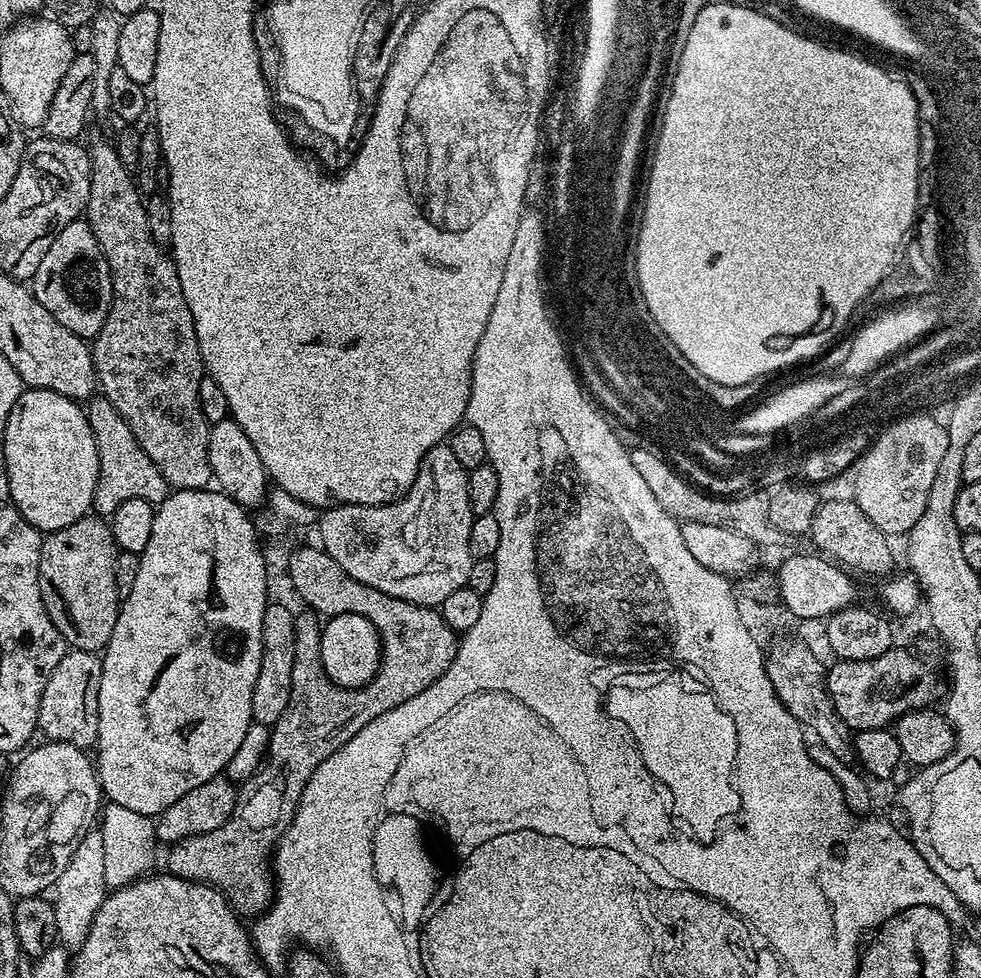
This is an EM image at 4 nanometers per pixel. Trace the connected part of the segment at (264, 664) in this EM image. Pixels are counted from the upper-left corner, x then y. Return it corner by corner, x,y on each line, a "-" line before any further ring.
269,603
262,618
262,658
258,670
258,682
250,702
253,721
267,726
274,725
282,718
282,710
290,702
292,675
298,671
296,664
295,620
297,613
284,604

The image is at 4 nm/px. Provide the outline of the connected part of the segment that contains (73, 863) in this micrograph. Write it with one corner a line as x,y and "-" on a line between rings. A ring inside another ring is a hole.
100,830
92,831
85,831
76,841
74,854
70,854
70,862
66,865
66,870
62,870
58,882
54,885
56,897
52,896
50,900
56,923
55,939
69,950
73,950
80,940
84,939
85,934
90,934
94,914
98,914
110,888
110,881
105,875
103,834

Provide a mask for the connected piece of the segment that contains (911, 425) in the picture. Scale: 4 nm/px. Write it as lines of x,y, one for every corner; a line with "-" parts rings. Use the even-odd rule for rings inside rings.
904,416
896,420
880,437
873,439
868,445
868,451
856,461
856,493
854,499
862,514
878,526
889,538
903,537
922,518
922,510
926,510
928,491
934,482
934,474
938,474
938,465
948,452
948,430
932,416

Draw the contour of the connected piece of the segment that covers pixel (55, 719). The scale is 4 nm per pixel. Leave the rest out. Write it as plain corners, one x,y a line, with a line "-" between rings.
65,651
62,662
42,690
38,728
52,742
66,742
75,748
91,749
98,738
98,686
102,682
102,660
94,652

